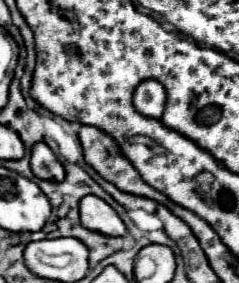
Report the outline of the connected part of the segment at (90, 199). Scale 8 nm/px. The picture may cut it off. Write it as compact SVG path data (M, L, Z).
M85 196L79 204L81 224L87 230L105 234L105 236L125 236L127 228L117 216L117 212L97 196Z

